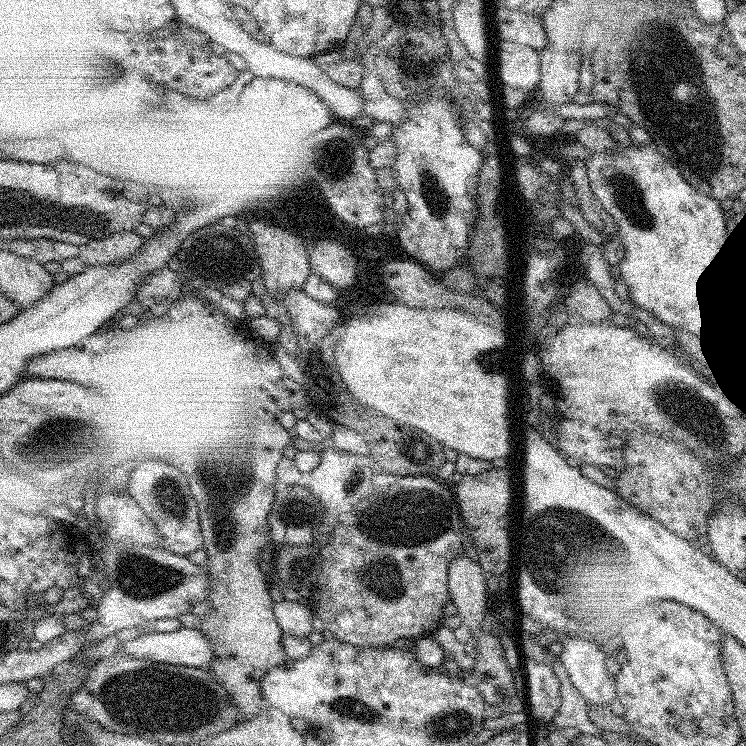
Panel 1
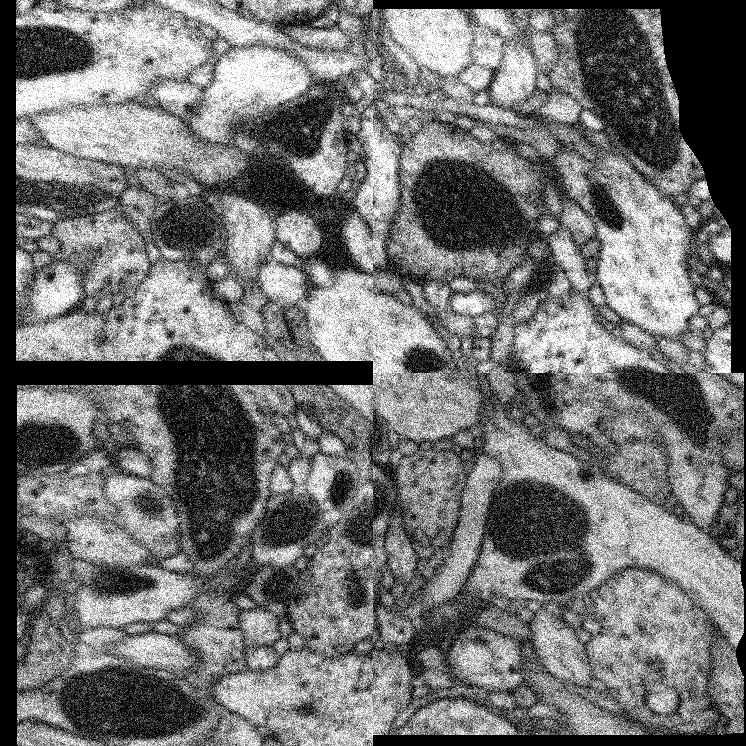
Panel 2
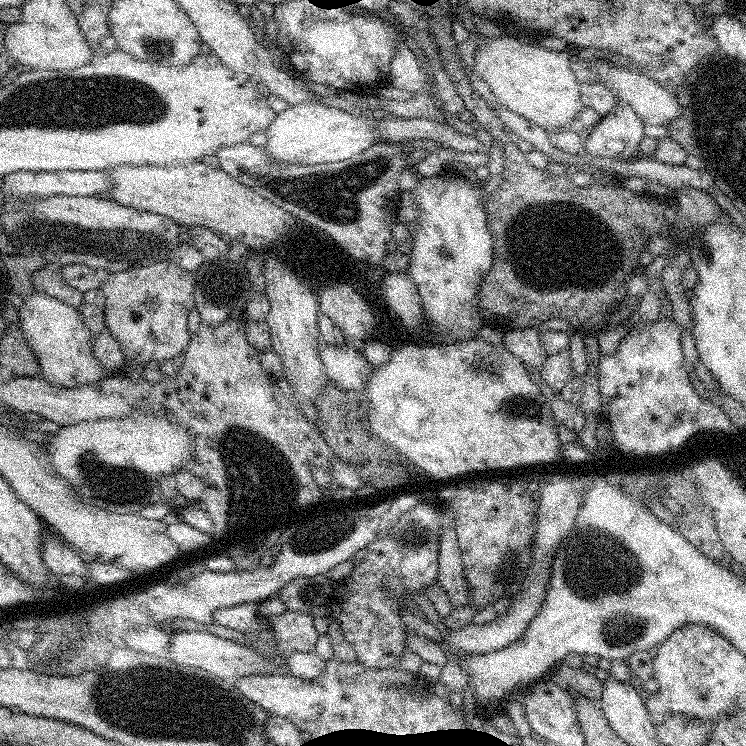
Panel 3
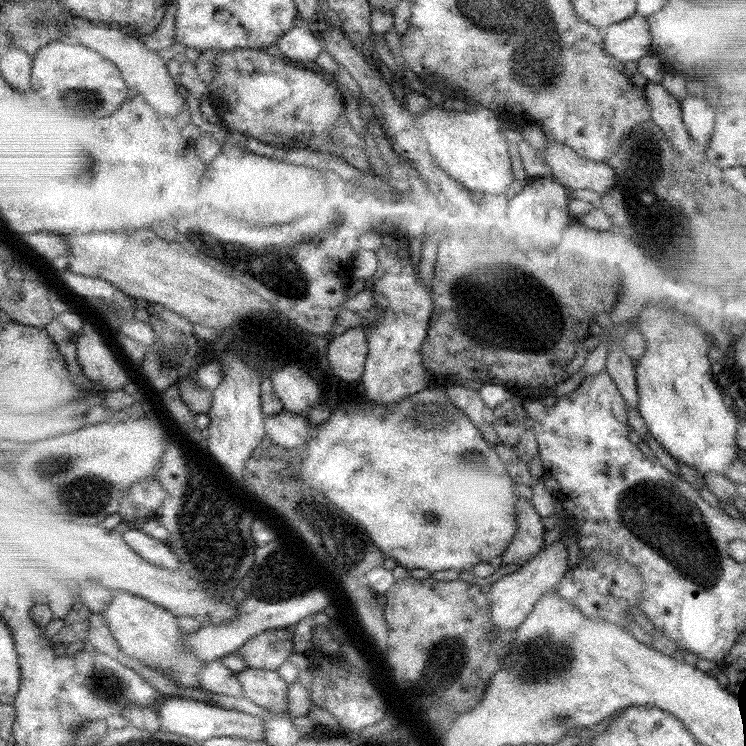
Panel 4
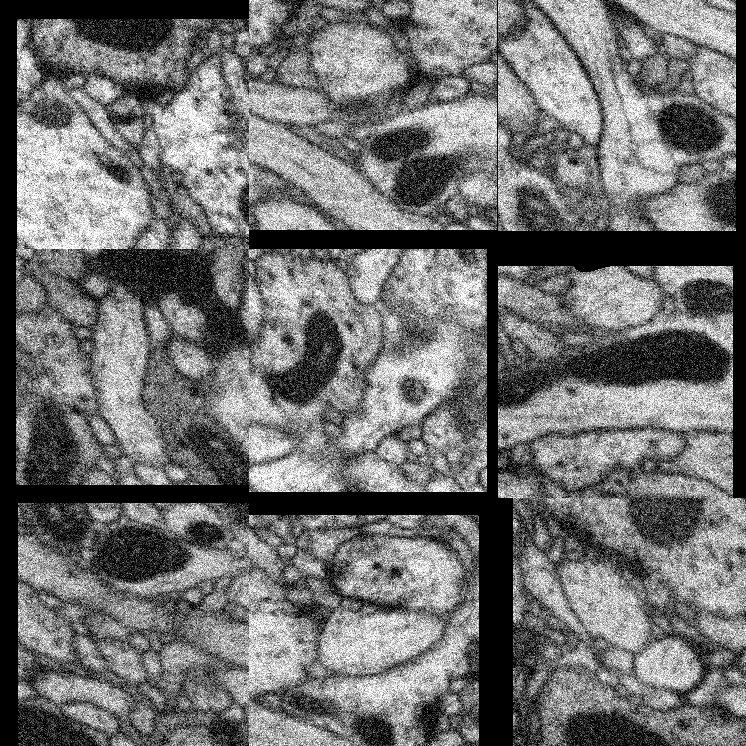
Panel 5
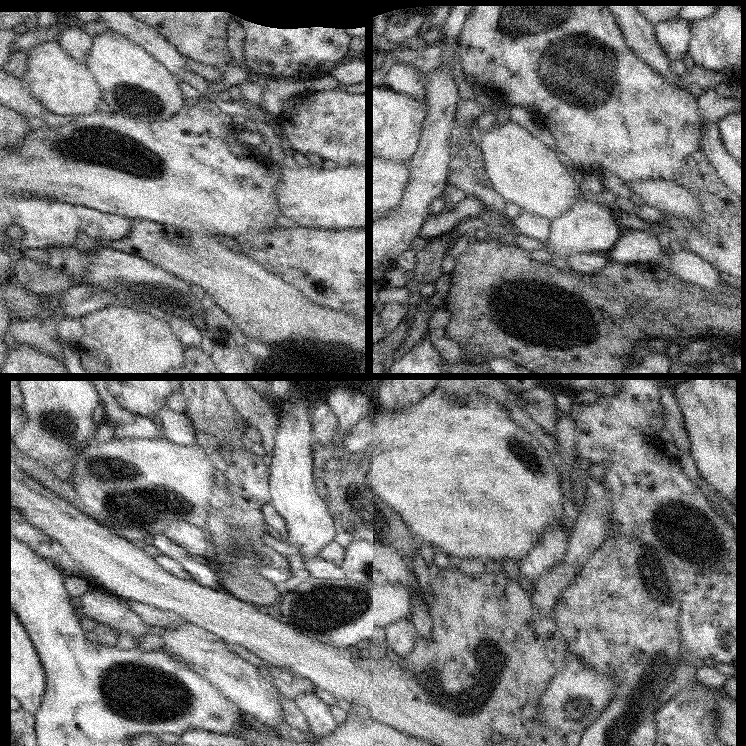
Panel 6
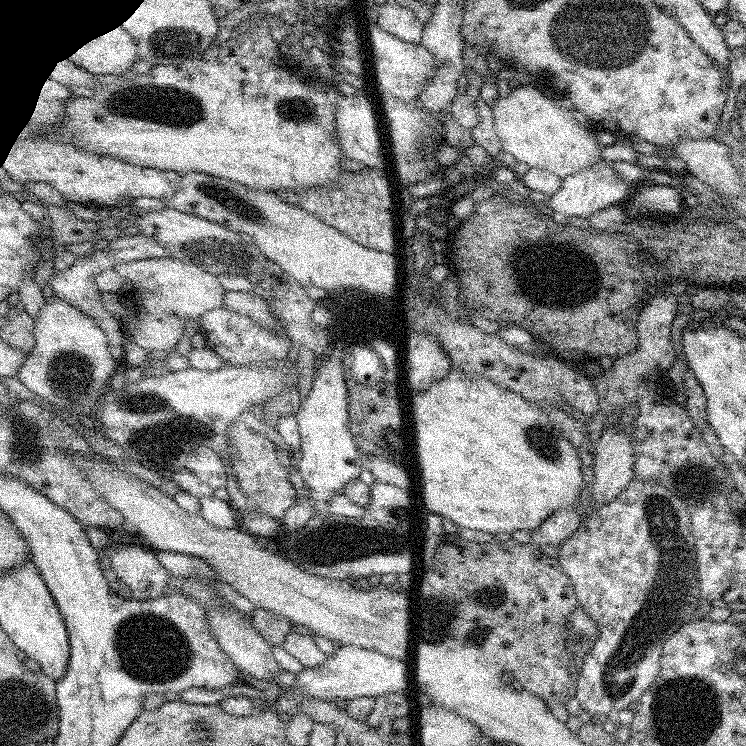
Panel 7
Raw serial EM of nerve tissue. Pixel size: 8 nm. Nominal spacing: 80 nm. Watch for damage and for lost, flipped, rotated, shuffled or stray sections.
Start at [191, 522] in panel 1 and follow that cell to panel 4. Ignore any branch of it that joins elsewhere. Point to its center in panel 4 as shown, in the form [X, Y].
[157, 551]

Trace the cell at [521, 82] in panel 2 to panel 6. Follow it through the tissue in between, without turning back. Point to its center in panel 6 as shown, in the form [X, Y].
[588, 227]

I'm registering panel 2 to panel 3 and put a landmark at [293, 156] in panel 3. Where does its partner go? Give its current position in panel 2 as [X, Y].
[251, 96]

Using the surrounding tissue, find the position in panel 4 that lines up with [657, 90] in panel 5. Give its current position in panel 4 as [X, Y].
[78, 644]

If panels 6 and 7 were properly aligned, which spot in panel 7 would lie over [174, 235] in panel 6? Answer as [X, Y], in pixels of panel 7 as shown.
[217, 185]

